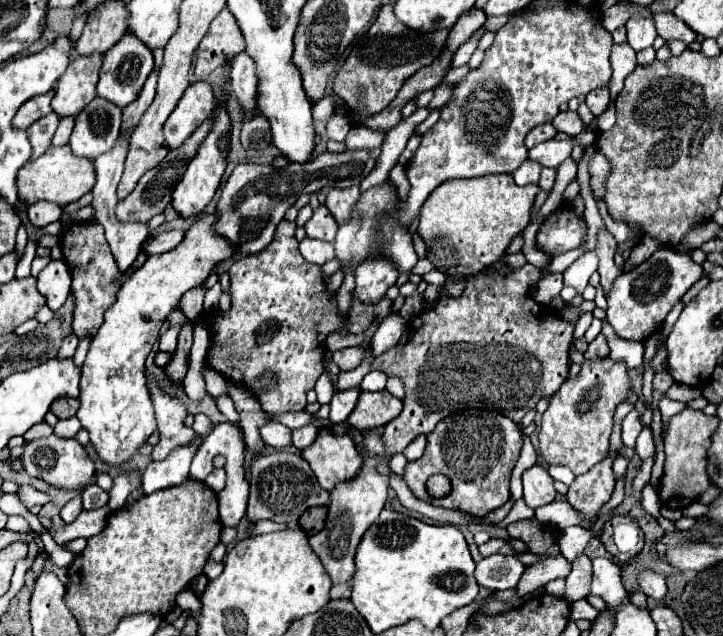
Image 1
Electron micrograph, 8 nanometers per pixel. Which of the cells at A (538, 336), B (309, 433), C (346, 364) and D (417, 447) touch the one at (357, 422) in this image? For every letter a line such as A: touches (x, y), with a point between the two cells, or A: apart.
A: touches (397, 415)
B: apart
C: apart
D: apart

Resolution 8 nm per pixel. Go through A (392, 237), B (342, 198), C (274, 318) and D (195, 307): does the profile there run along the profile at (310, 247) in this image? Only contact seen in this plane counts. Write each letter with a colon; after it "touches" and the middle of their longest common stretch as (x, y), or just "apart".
A: touches (334, 248)
B: apart
C: touches (304, 258)
D: apart

